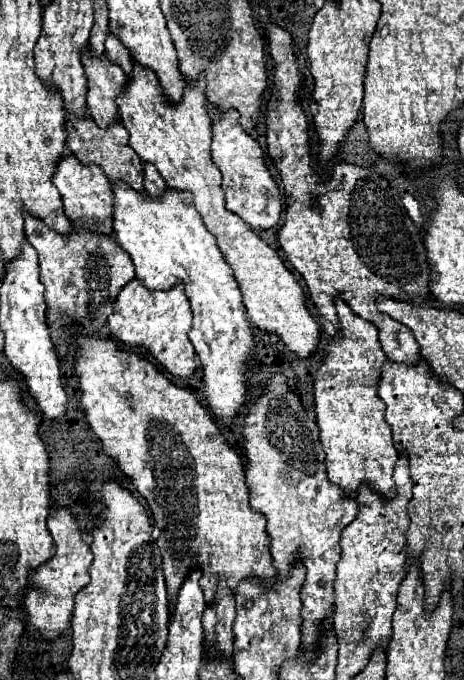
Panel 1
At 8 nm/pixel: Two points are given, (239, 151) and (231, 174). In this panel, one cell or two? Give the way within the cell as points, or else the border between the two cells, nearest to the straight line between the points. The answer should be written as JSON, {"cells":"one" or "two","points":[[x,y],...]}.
{"cells":"one","points":[[225,158]]}

